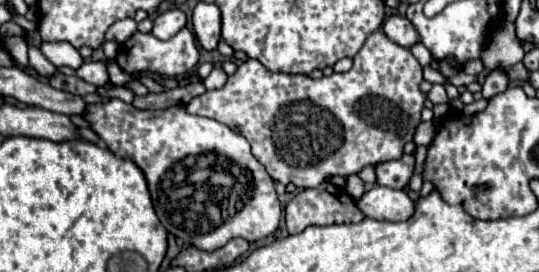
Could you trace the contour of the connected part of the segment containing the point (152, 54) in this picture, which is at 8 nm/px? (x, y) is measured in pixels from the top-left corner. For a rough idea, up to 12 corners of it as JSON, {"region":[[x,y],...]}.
{"region":[[186,27],[168,41],[136,31],[118,47],[130,75],[182,77],[200,59]]}

